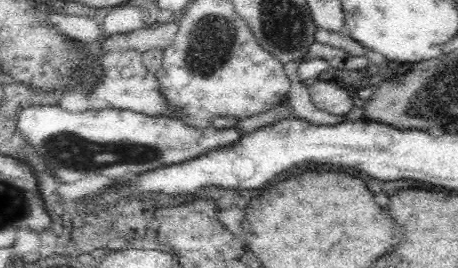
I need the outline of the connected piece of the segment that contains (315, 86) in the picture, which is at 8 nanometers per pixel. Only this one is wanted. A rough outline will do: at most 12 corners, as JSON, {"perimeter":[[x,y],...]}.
{"perimeter":[[310,81],[308,92],[318,110],[344,116],[355,94],[329,81]]}

